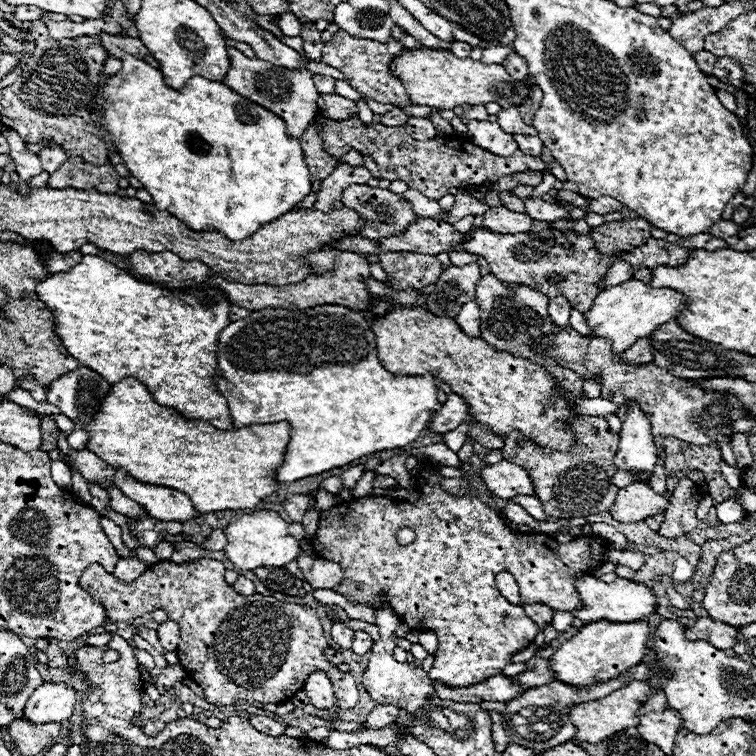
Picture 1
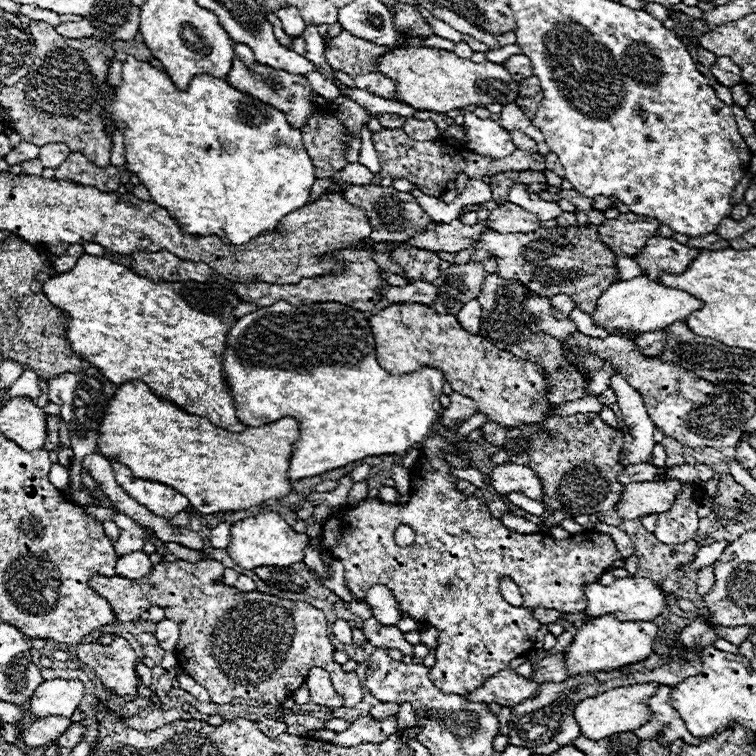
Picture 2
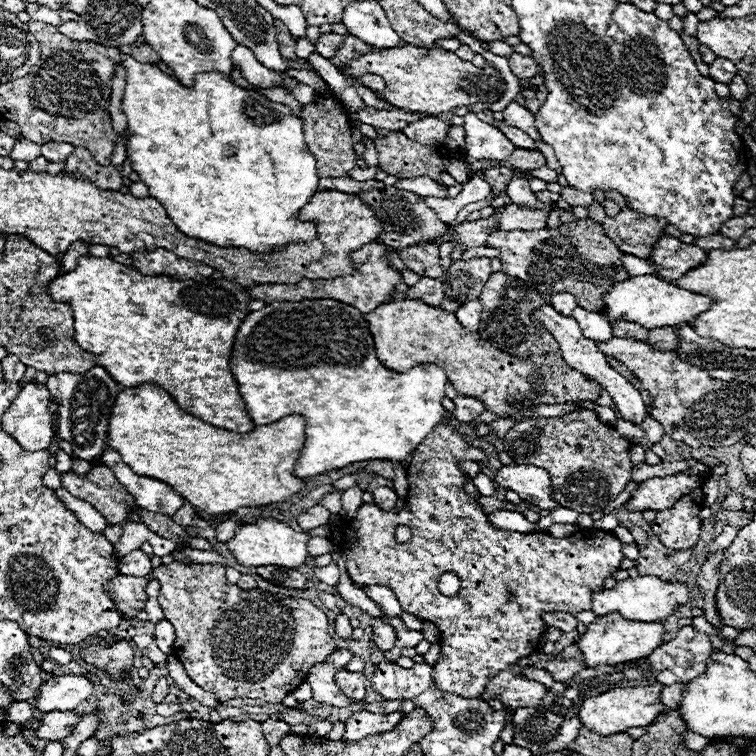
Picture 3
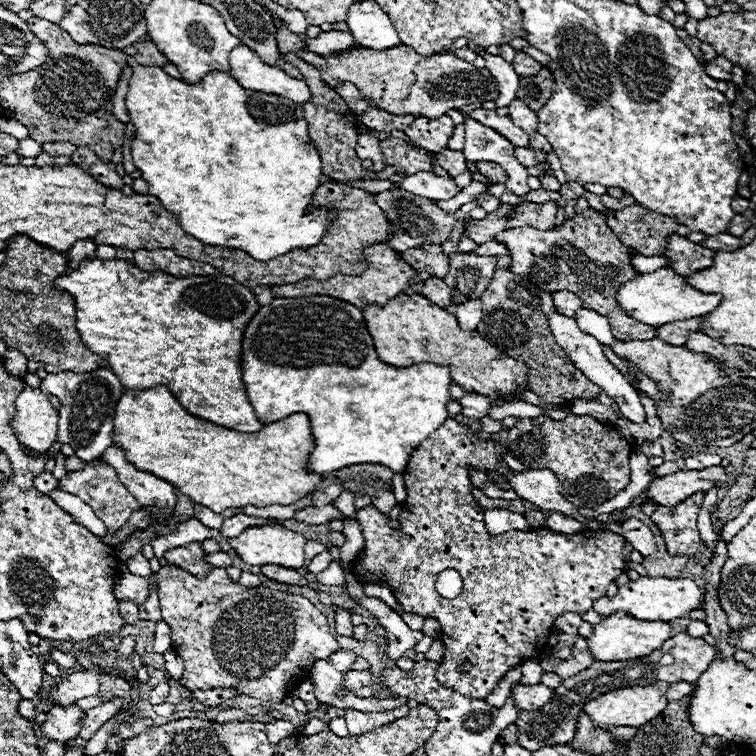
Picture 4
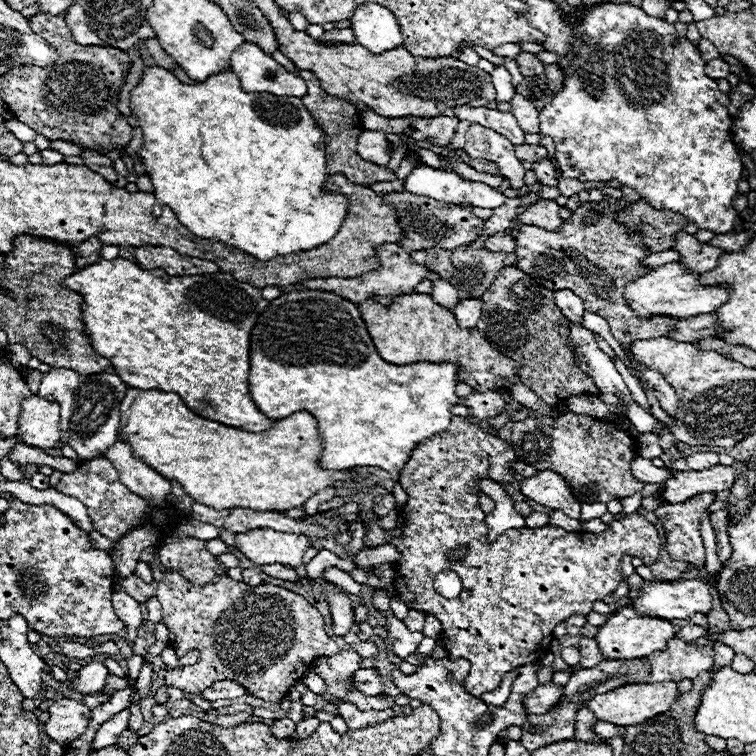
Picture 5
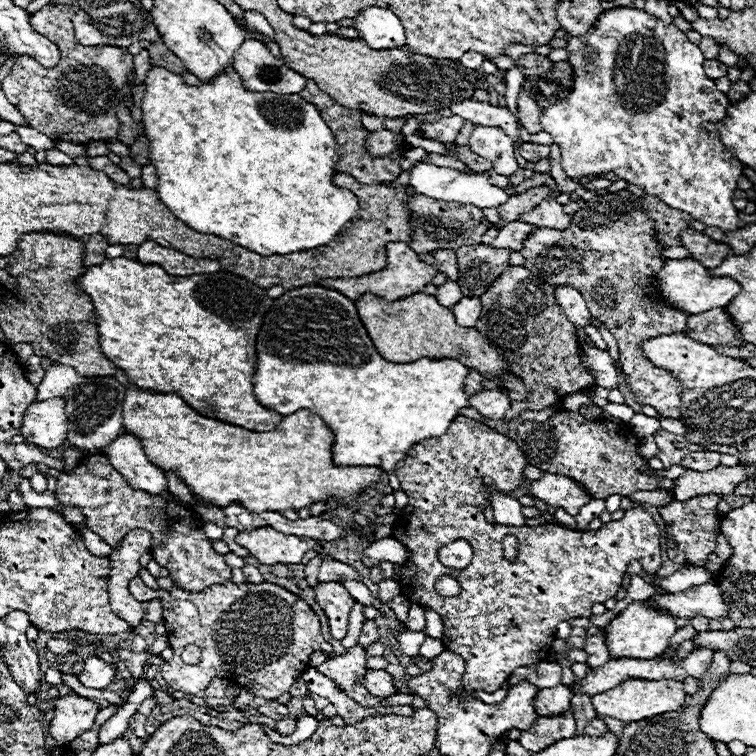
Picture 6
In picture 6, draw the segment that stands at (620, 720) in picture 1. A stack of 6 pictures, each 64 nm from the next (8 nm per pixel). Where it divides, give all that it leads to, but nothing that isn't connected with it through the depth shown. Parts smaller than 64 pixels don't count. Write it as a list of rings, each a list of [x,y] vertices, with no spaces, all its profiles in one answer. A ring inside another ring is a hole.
[[[632,678],[616,686],[616,690],[608,690],[604,694],[592,696],[592,706],[600,716],[610,716],[610,718],[630,724],[630,722],[638,722],[656,714],[678,710],[684,702],[684,696],[686,694],[682,690],[682,682],[648,682],[648,680]]]

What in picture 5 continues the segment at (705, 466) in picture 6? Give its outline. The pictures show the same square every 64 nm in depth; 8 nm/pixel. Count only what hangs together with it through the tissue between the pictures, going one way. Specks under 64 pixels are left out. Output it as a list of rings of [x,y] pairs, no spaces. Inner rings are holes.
[[[700,452],[700,454],[692,454],[684,460],[676,460],[674,464],[666,466],[668,470],[706,470],[710,466],[718,464],[718,454],[716,452]]]

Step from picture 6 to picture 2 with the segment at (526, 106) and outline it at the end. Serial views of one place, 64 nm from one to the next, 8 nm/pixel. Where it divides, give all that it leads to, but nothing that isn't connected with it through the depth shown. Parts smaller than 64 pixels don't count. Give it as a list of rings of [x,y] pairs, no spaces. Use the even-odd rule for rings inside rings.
[[[514,102],[508,104],[508,106],[504,106],[504,110],[500,114],[500,126],[504,126],[504,130],[508,130],[508,132],[512,132],[512,130],[524,130],[524,134],[528,134],[530,138],[536,138],[538,152],[543,157],[550,152],[546,142],[544,142],[542,132],[536,126],[532,126],[532,122],[524,116],[524,112]]]

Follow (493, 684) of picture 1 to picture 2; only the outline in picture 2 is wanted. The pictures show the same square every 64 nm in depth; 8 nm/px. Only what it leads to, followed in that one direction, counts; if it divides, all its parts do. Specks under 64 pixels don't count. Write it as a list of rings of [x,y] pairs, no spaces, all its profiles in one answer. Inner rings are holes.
[[[534,651],[528,656],[515,658],[510,663],[510,668],[500,670],[500,674],[494,674],[492,678],[488,678],[488,682],[484,682],[484,686],[476,688],[472,694],[464,694],[466,700],[470,702],[496,702],[500,706],[516,706],[516,702],[522,702],[524,698],[536,694],[538,686],[536,682],[528,682],[524,676],[518,676],[512,672],[514,666],[521,665],[525,662],[531,662],[536,658]]]

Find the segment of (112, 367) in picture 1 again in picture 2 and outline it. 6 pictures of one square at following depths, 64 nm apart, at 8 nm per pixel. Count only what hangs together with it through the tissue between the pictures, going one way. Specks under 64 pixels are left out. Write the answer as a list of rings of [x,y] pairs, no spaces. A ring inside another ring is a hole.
[[[84,254],[76,266],[64,274],[52,276],[42,284],[42,292],[50,300],[52,306],[60,308],[68,314],[68,344],[80,354],[90,366],[98,368],[108,380],[114,384],[124,384],[132,380],[142,380],[150,386],[150,390],[178,406],[180,410],[204,416],[214,426],[238,432],[246,426],[238,422],[232,396],[226,392],[226,384],[222,378],[222,350],[226,346],[226,332],[236,322],[232,318],[232,310],[240,300],[228,286],[216,282],[190,282],[190,284],[174,284],[174,282],[152,282],[148,278],[136,276],[128,268],[110,262],[102,256]],[[192,286],[192,288],[188,288]],[[168,300],[168,310],[160,304]]]

